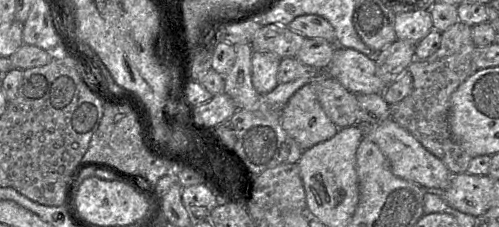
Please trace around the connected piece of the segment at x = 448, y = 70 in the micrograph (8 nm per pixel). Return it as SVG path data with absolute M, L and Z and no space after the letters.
M458 21L441 32L440 47L425 59L414 59L407 68L412 75L413 87L409 95L401 101L390 105L390 118L414 136L430 153L439 158L453 174L467 171L471 156L468 155L454 139L449 127L449 109L454 91L476 71L473 54L476 46L472 40L472 27Z

